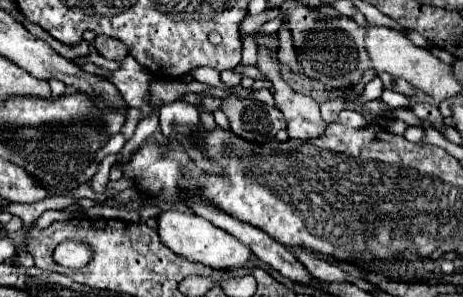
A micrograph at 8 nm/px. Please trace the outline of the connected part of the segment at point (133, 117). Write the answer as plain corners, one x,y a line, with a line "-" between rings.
129,108
126,115
125,126
123,126
123,134
125,134
125,138
129,140
131,136
133,136
133,132
135,132
136,126
138,122
142,119
142,113
140,110
136,108

